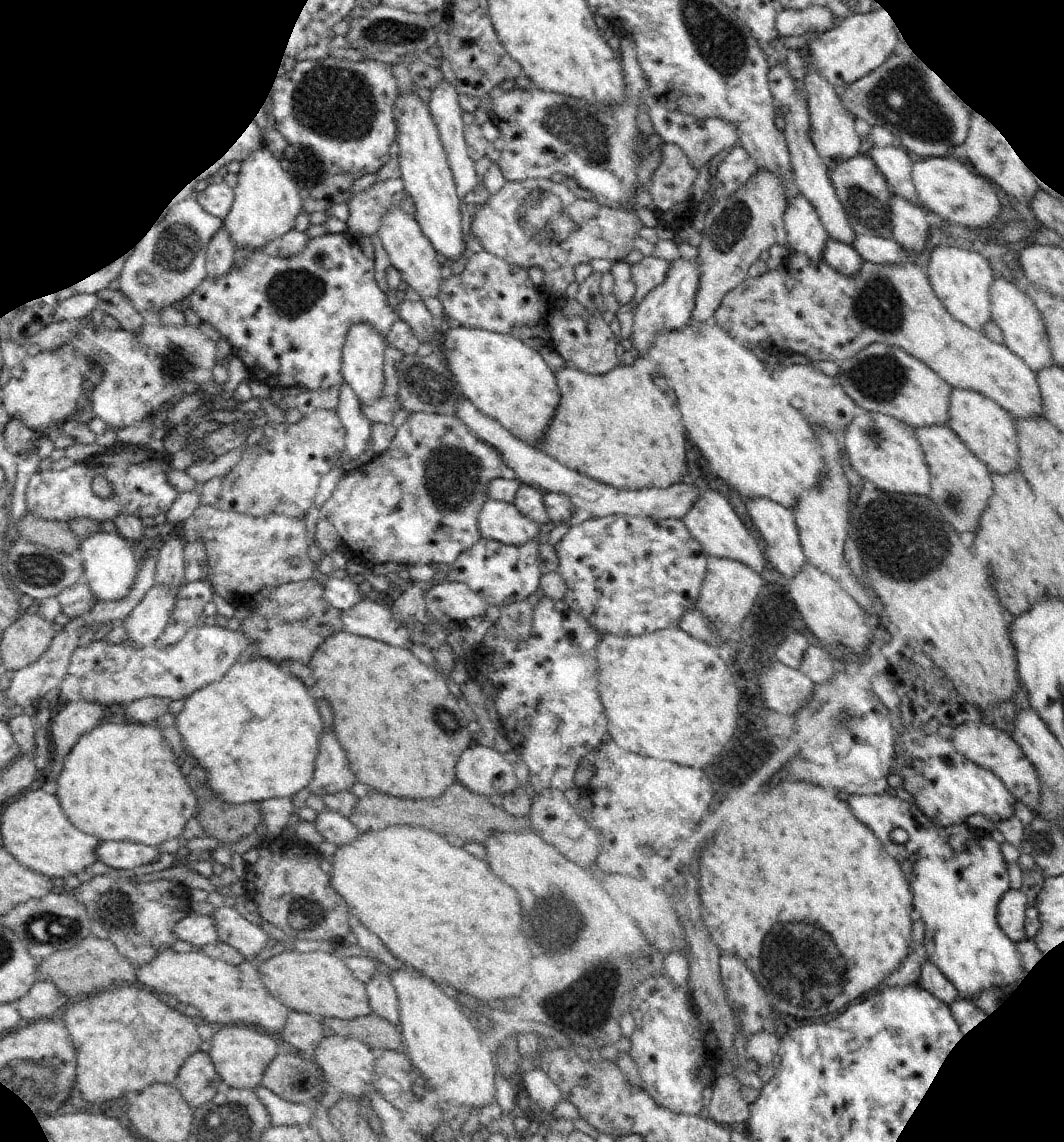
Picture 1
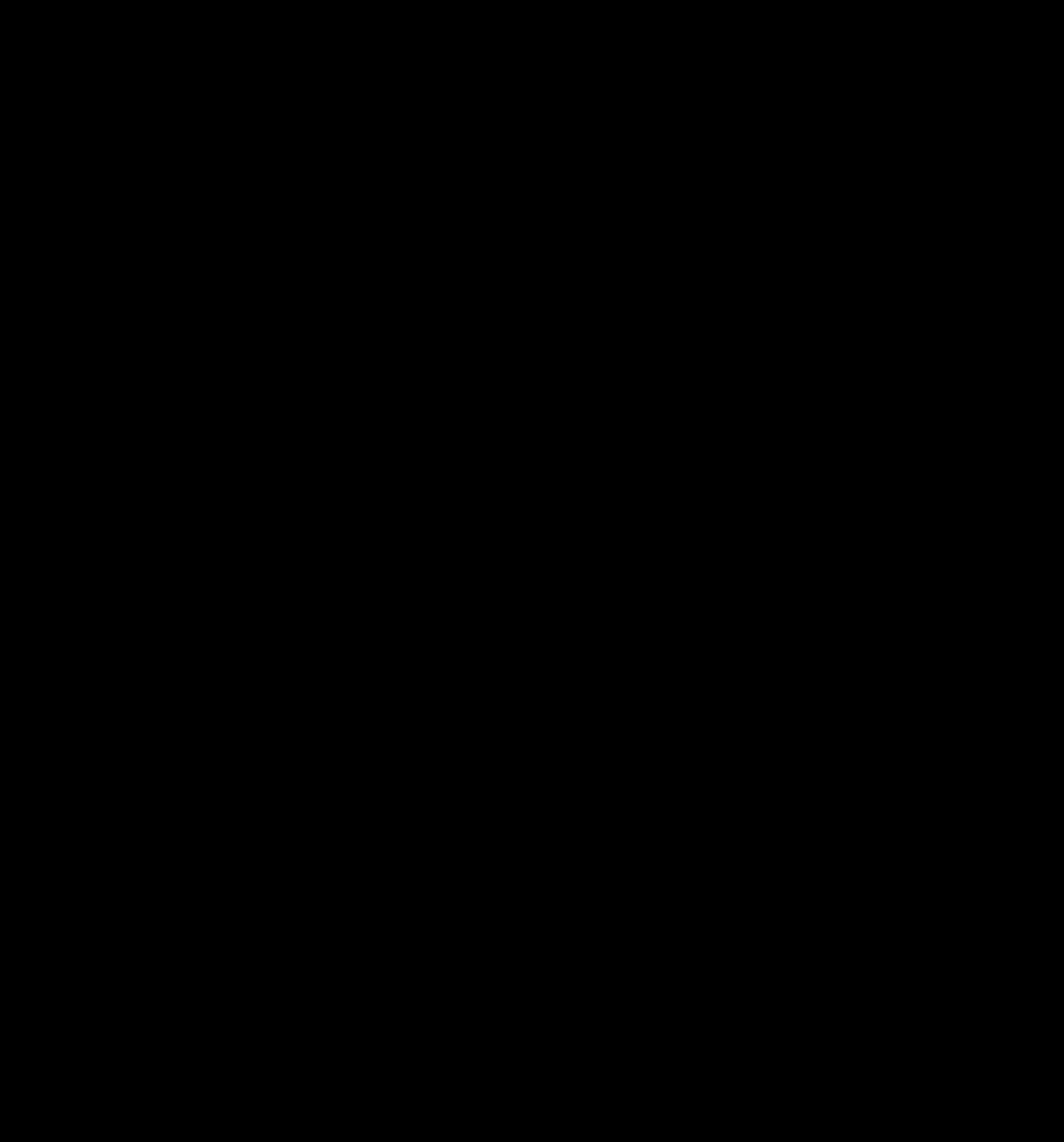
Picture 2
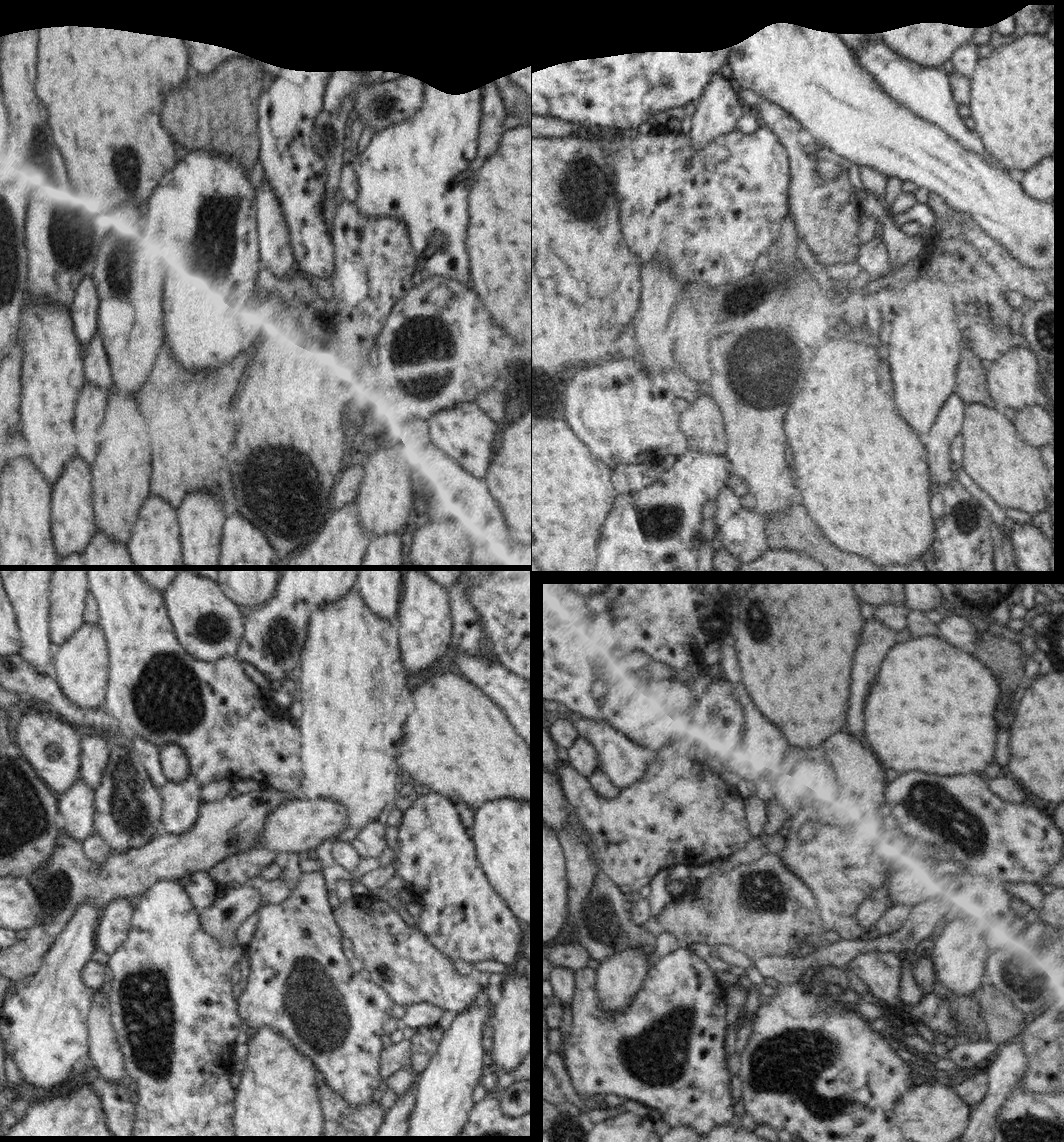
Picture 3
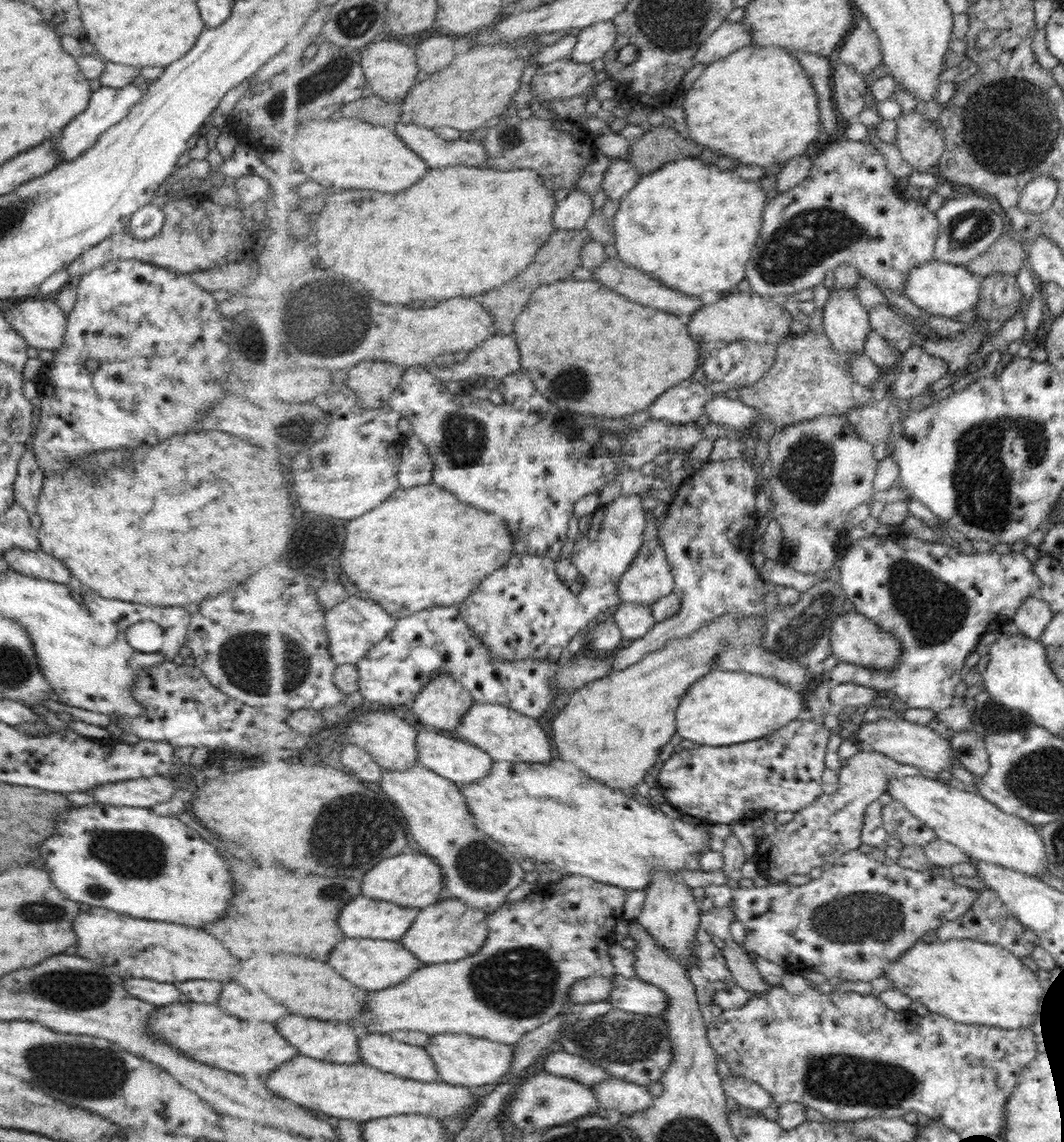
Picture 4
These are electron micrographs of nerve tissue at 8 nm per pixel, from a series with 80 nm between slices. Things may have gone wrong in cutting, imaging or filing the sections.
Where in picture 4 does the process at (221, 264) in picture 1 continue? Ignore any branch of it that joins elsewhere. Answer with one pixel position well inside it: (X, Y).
(1032, 617)

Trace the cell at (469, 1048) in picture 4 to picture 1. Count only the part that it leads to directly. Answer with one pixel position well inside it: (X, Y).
(959, 277)

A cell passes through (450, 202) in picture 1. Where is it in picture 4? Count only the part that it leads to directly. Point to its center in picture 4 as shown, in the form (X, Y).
(962, 818)

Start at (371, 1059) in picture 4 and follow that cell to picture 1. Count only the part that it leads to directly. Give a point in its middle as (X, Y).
(1012, 309)

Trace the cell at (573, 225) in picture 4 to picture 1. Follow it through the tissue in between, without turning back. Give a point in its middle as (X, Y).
(336, 827)

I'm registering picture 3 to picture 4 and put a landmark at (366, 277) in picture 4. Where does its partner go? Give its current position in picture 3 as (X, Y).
(809, 401)

